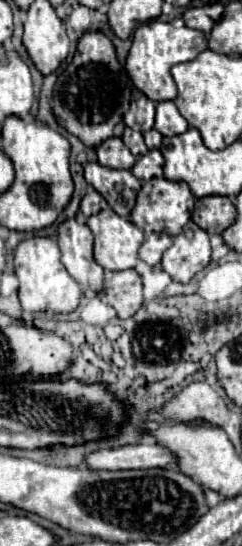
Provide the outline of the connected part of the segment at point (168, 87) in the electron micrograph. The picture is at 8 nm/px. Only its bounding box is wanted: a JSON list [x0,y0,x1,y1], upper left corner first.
[127,18,207,100]

